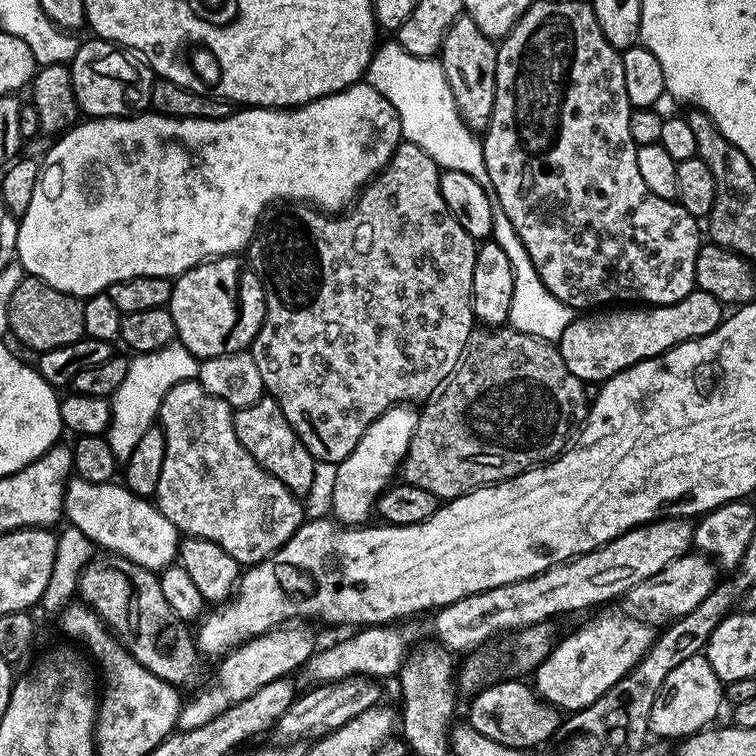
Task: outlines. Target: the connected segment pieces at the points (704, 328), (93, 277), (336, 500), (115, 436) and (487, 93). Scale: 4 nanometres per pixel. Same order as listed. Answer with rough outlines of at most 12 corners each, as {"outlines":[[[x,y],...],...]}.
{"outlines":[[[718,298],[577,315],[558,347],[603,382],[715,332]],[[367,82],[84,118],[19,217],[81,298],[343,213],[402,143]],[[396,404],[335,465],[332,504],[368,508],[393,483],[420,412]],[[178,342],[129,359],[106,438],[127,462],[170,389],[197,379]],[[465,14],[438,53],[458,114],[477,134],[494,114],[493,37]]]}

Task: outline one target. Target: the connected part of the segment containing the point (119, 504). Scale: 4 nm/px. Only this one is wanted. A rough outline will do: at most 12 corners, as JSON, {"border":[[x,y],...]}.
{"border":[[69,480],[63,515],[97,549],[152,574],[180,529],[123,483]]}

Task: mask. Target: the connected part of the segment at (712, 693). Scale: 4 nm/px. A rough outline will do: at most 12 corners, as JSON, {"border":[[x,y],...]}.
{"border":[[693,658],[662,682],[649,733],[676,741],[719,714],[725,685]]}

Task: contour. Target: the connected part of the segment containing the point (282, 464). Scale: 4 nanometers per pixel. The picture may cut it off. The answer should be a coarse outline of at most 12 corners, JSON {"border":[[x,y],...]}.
{"border":[[271,398],[235,409],[244,449],[291,492],[318,461]]}

